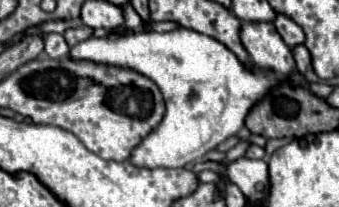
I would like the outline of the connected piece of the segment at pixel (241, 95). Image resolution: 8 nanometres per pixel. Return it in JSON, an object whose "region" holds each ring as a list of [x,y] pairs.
{"region":[[[176,27],[166,33],[144,29],[126,29],[124,33],[110,31],[108,37],[90,37],[74,45],[70,59],[126,67],[146,75],[160,87],[166,101],[164,119],[130,153],[130,163],[146,169],[184,167],[186,163],[202,161],[208,151],[240,133],[246,111],[250,111],[250,107],[262,99],[262,91],[278,79],[258,67],[246,71],[226,45],[186,27]]]}

